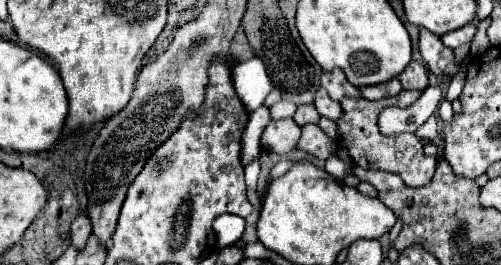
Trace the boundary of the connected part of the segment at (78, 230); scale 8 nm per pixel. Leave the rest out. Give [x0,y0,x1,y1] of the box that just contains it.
[69,214,91,248]

